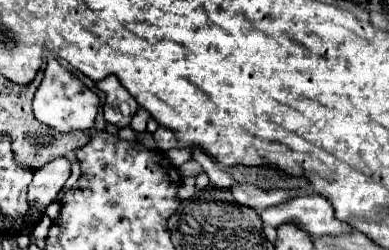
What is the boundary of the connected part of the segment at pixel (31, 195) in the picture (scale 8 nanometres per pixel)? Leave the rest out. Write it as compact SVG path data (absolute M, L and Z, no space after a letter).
M54 159L46 163L40 171L34 173L34 179L28 187L28 205L40 213L62 193L66 179L70 177L70 161Z

